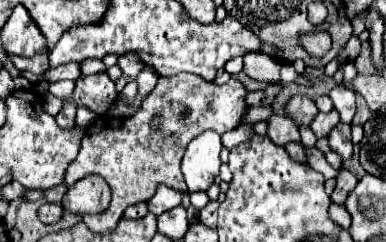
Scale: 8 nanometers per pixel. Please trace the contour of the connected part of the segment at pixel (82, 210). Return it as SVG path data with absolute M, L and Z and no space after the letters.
M98 175L82 177L80 181L76 181L76 185L68 187L62 199L62 207L78 215L100 213L108 207L108 203L110 203L110 187Z

